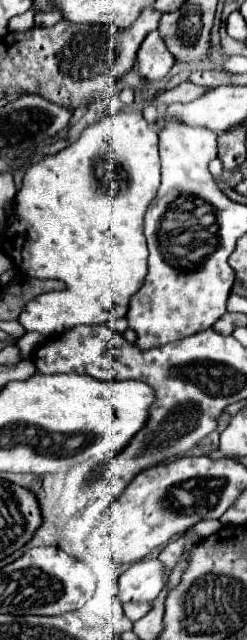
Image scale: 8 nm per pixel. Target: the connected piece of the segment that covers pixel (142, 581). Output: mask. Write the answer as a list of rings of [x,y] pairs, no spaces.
[[[146,557],[138,563],[132,563],[118,579],[119,599],[128,601],[152,601],[166,585],[164,565],[158,557]]]

